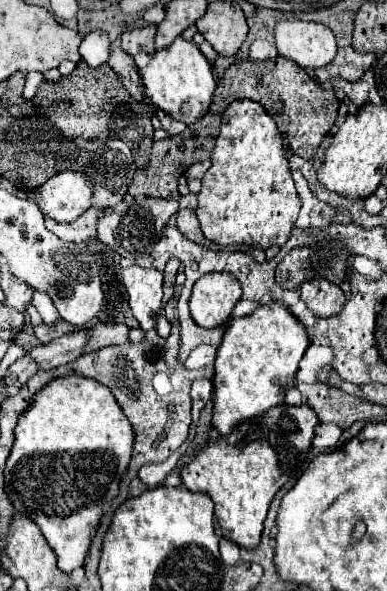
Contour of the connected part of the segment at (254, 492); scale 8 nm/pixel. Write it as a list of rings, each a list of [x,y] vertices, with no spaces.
[[[279,404],[263,416],[237,424],[229,436],[211,440],[191,464],[181,468],[181,484],[191,492],[205,492],[215,502],[215,516],[227,540],[241,548],[257,548],[267,508],[279,488],[289,480],[279,466],[277,452],[307,452],[319,424],[313,408]]]

